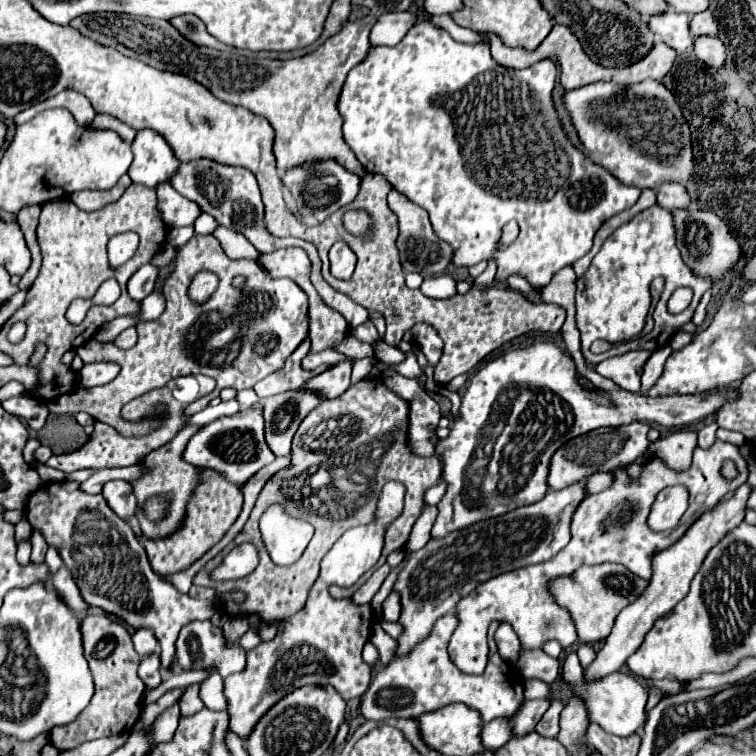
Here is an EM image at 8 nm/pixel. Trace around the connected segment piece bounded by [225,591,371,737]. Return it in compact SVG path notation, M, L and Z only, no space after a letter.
M323 591L323 599L309 595L305 607L279 625L275 639L247 653L245 671L225 679L231 731L245 737L267 707L279 701L281 695L303 685L331 685L345 701L361 697L371 681L369 665L361 657L361 649L367 641L369 631L363 631L361 607L351 605L349 599L331 599L329 591Z

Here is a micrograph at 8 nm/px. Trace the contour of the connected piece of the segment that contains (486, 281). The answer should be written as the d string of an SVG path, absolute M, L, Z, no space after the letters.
M489 259L487 269L485 269L477 279L475 279L475 285L483 285L483 287L491 285L491 283L493 283L493 279L495 279L495 271L497 271L497 265L495 265L495 261L493 261L493 259Z

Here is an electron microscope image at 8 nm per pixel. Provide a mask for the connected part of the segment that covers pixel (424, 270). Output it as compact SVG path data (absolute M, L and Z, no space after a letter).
M395 189L389 193L389 207L391 211L399 217L399 239L397 239L397 249L401 255L401 265L405 271L417 271L423 277L431 277L437 273L443 273L447 265L453 261L453 249L441 241L429 221L429 215L425 209L409 201L405 195L401 195Z

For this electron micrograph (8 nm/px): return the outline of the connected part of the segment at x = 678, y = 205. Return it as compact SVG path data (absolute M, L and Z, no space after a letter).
M663 183L657 193L657 205L663 209L685 209L689 207L689 195L681 183Z

